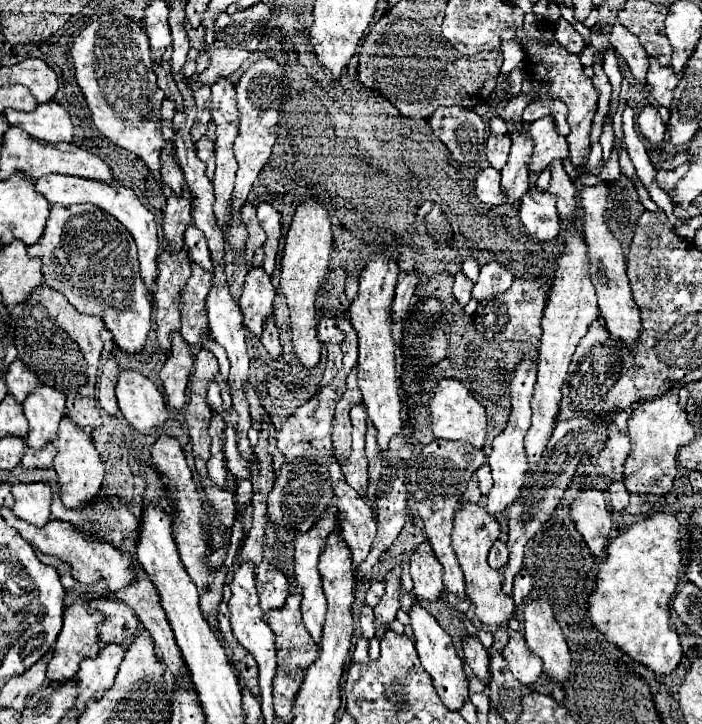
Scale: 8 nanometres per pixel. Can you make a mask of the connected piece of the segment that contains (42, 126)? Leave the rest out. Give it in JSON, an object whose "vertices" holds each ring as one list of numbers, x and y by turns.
{"vertices":[[57,102,39,104,33,112,3,112,11,126,23,128,37,140,45,142,71,142,75,138,75,126,71,122,71,114]]}

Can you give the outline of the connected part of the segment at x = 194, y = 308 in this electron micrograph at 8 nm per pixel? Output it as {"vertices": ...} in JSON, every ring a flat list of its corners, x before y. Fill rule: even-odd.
{"vertices":[[191,262,191,276,183,286,179,296,181,310,181,336,189,344,201,346,201,334,207,334,207,314,205,314,205,296,211,288,213,274,197,268]]}

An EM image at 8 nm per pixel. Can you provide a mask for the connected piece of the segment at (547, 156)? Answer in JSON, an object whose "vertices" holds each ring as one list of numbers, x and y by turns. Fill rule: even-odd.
{"vertices":[[539,118,531,124,523,124,527,138,535,142,531,162,529,162,529,172,541,172,551,160,565,160,569,156,567,140,559,136,553,128,553,120,549,118]]}

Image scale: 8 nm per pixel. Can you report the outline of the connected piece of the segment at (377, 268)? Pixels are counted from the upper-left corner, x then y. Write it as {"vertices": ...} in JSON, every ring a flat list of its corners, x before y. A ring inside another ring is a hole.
{"vertices":[[371,256,365,270,359,276,359,294,351,302,349,320,359,336,359,362,357,378,363,392,363,404,367,408,371,424,377,428,377,446,387,450,395,434,401,434,401,396,399,396,399,378,395,370,395,342,391,338,391,320,389,308,393,302,393,290,397,284,399,268,395,258,389,256]]}

